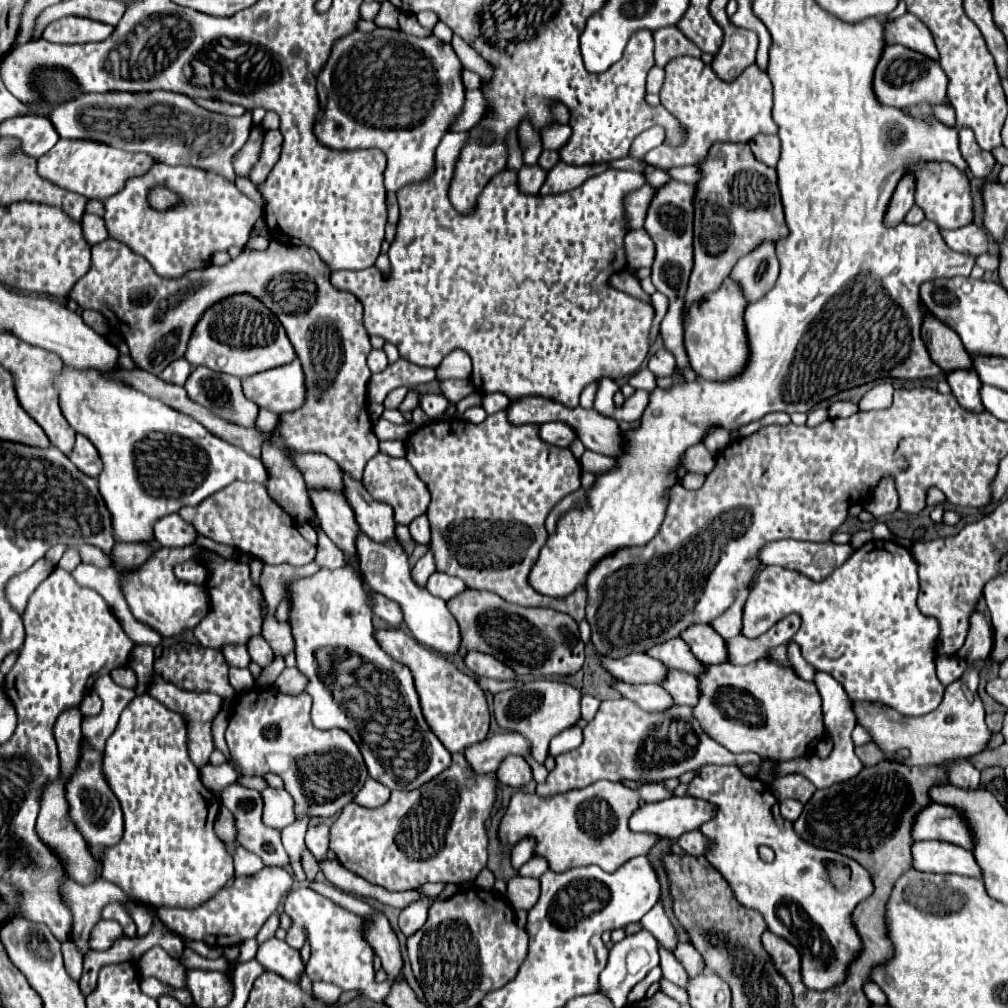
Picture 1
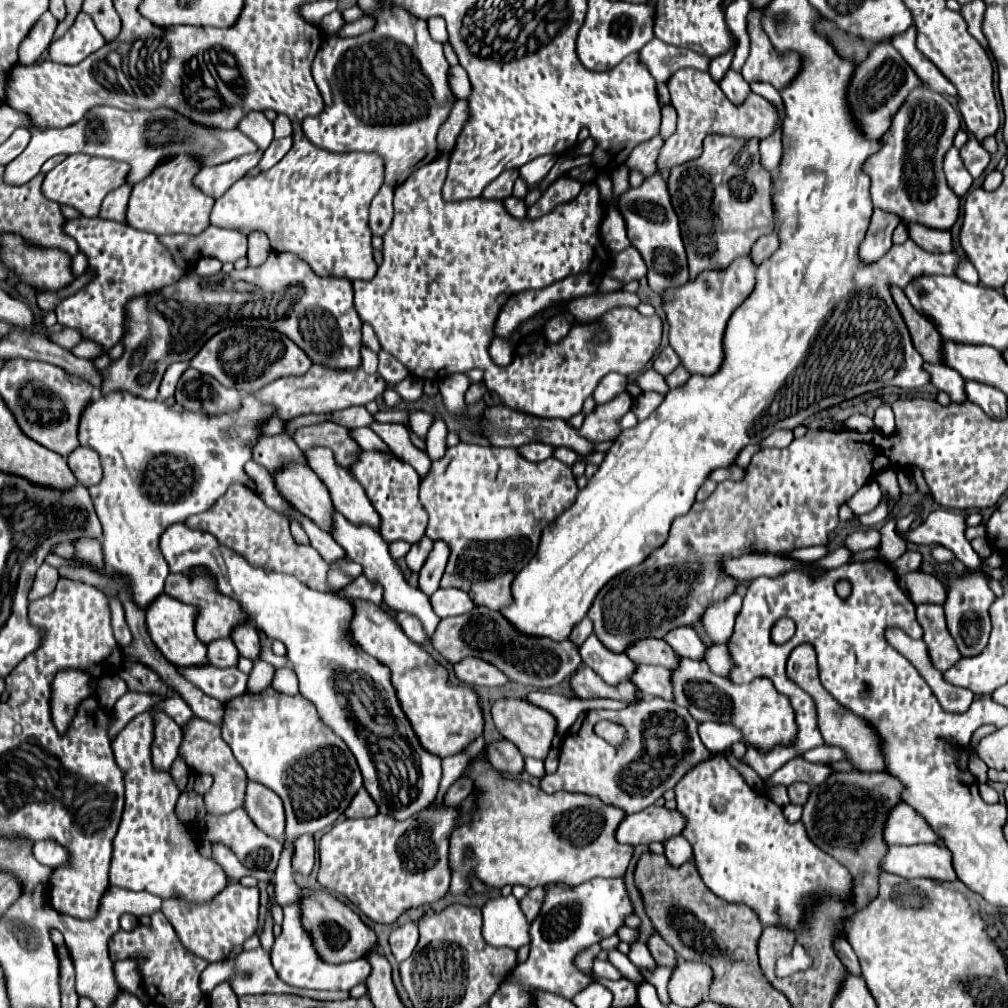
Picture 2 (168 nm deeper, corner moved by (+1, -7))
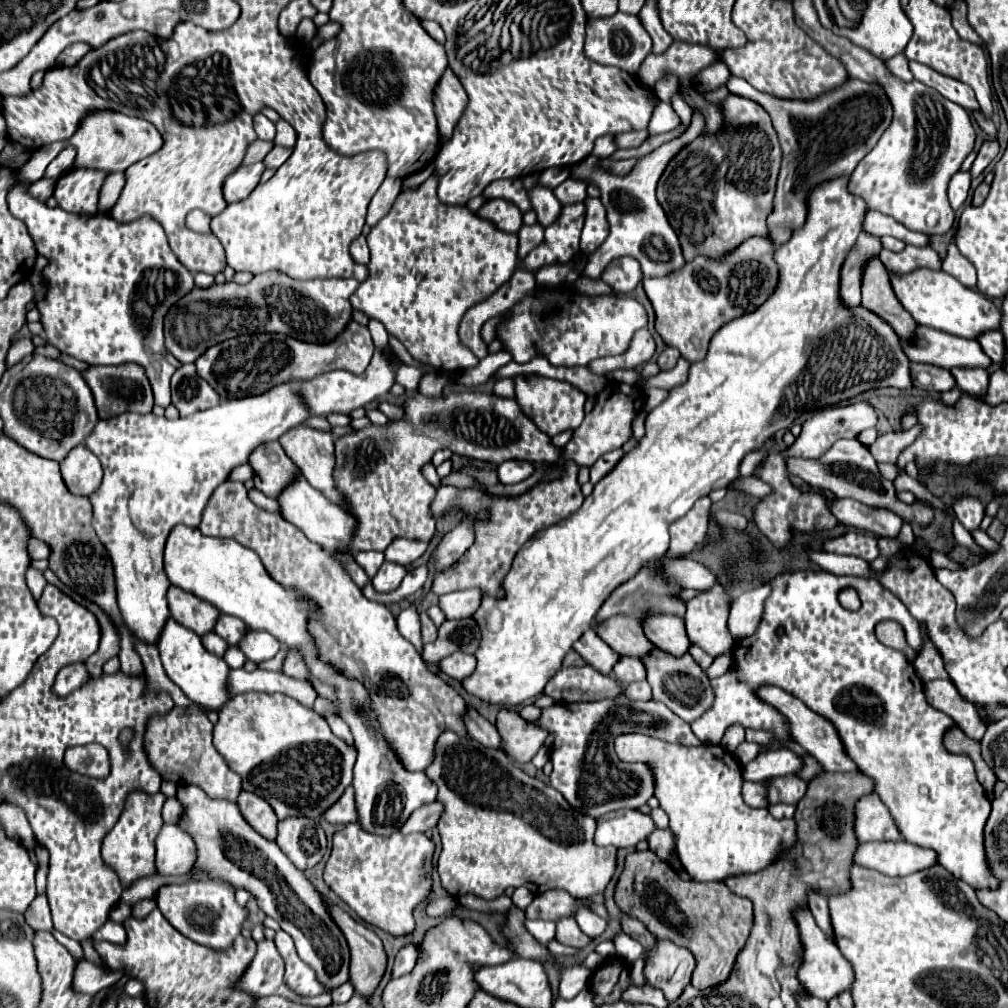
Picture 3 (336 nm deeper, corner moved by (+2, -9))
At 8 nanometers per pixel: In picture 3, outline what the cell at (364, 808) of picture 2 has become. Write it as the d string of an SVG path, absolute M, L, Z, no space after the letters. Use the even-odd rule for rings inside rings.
M350 786L346 794L326 812L326 820L332 824L348 824L348 822L358 822L358 808L356 808L356 798L354 798L354 788Z

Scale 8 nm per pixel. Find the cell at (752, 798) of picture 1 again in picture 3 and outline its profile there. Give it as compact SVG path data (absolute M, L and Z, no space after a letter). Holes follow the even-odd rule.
M620 734L614 738L614 750L624 762L650 762L654 766L656 776L656 798L660 800L662 810L670 818L670 830L676 836L676 850L684 870L696 882L724 882L726 878L740 874L754 874L768 864L778 862L784 854L788 854L798 842L796 822L794 820L776 820L766 808L750 808L742 802L740 782L742 766L738 760L728 754L722 746L668 746L666 742L658 742L650 736L642 734Z

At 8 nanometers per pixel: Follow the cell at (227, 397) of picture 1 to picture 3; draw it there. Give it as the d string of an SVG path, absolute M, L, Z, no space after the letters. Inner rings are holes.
M194 364L180 366L172 376L172 404L180 416L206 410L220 402L220 394L196 374Z

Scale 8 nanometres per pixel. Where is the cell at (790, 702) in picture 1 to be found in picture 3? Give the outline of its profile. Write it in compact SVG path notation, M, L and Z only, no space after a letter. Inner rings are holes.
M654 648L646 658L642 658L642 662L644 662L646 672L648 672L648 682L652 686L654 700L664 702L670 710L674 710L674 714L684 718L684 722L692 724L708 708L712 708L714 690L710 686L710 680L706 676L706 672L698 666L698 662L690 654L684 654L684 656L676 658L668 652L662 652L662 650Z

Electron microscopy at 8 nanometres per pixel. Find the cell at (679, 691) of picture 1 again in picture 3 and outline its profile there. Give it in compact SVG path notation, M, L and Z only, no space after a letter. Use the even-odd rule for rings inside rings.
M620 658L618 666L614 666L614 676L622 682L622 684L630 684L630 682L642 682L646 680L646 668L642 664L642 660L638 658Z

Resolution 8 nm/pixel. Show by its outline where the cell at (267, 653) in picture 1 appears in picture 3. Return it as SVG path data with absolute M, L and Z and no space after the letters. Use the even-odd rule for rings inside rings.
M220 614L220 620L218 620L214 632L216 632L218 636L222 636L230 646L240 646L240 642L242 642L242 638L246 636L248 628L246 628L246 624L244 624L240 618Z

